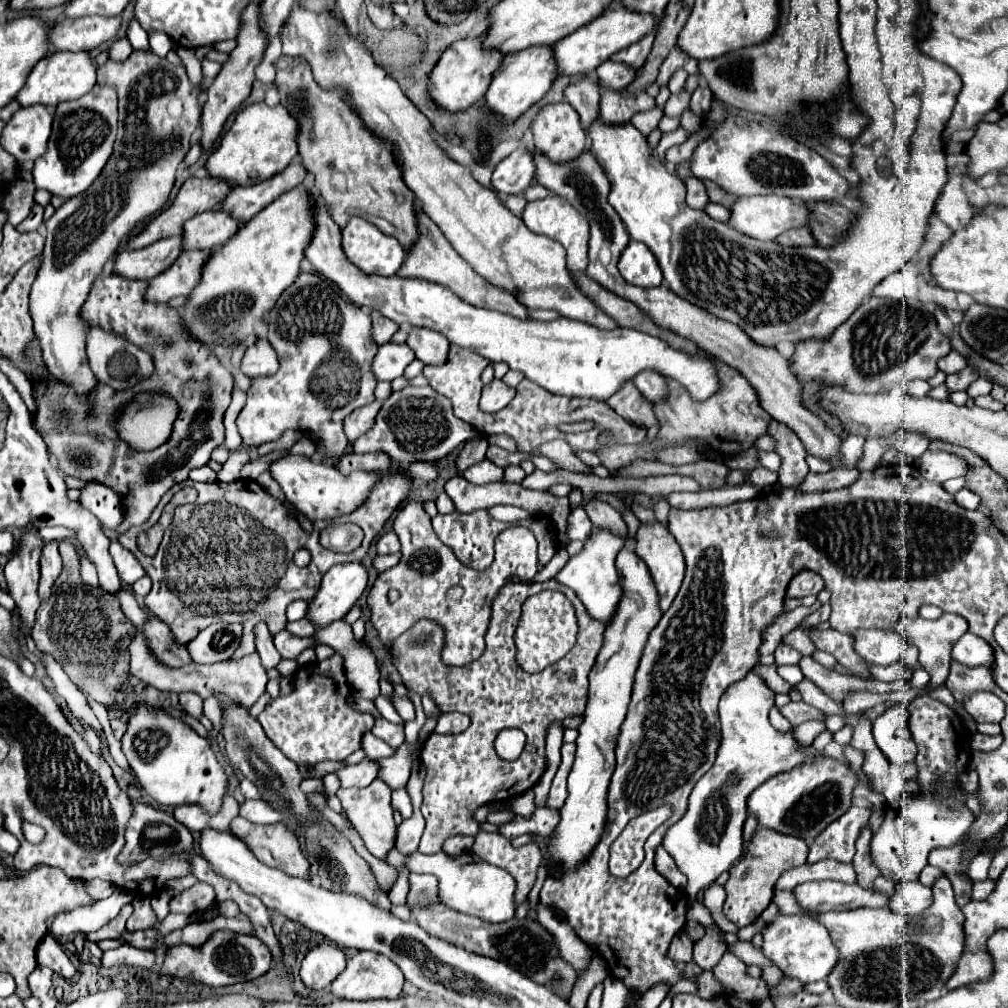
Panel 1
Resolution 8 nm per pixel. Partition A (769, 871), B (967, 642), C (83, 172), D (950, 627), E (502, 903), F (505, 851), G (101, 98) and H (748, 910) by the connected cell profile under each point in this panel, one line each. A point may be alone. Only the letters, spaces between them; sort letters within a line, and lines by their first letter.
A H
B
C G
D
E
F

